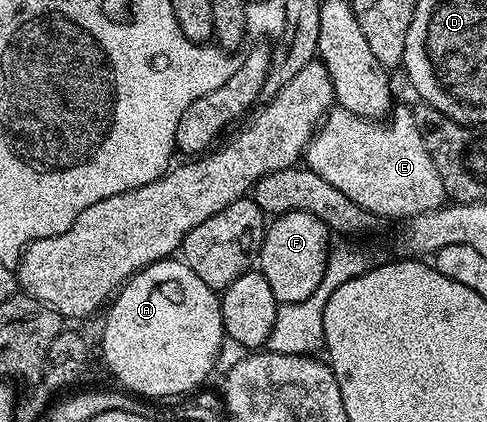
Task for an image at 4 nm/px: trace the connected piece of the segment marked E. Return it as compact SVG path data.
M397 104L387 119L359 117L333 108L312 136L306 165L354 203L380 219L416 217L445 204L444 180L418 131L409 106Z

